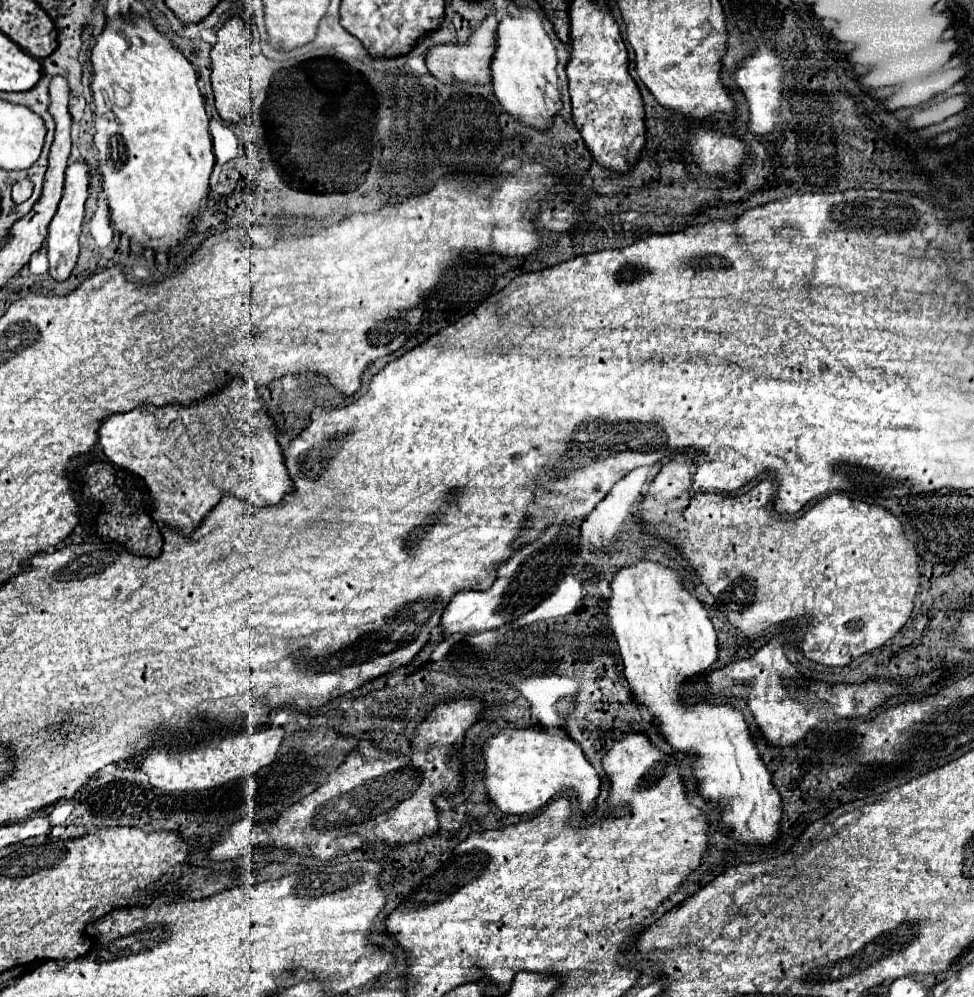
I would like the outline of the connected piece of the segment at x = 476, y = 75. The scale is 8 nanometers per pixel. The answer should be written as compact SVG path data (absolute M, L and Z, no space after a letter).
M490 14L478 28L476 34L466 44L444 44L436 46L426 56L426 66L434 78L444 84L454 82L470 82L470 84L490 84L490 56L494 56L494 32L498 28L498 20Z

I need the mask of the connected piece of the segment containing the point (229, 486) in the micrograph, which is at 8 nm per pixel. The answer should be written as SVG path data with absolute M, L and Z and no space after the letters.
M234 378L222 392L192 406L140 406L126 414L114 414L100 426L100 444L114 466L132 472L148 486L154 504L154 518L190 538L206 514L228 494L244 500L246 504L274 506L286 494L294 492L282 448L276 440L274 422L263 411L256 390L254 402L250 396L252 388L248 388L242 378Z

